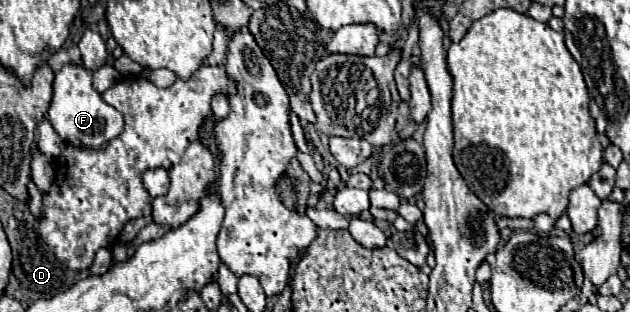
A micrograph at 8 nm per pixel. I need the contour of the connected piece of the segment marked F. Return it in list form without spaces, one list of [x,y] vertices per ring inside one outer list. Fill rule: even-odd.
[[[64,65],[54,77],[54,97],[48,109],[54,131],[72,147],[104,149],[106,141],[118,137],[124,129],[124,117],[92,87],[92,73],[80,65]]]

